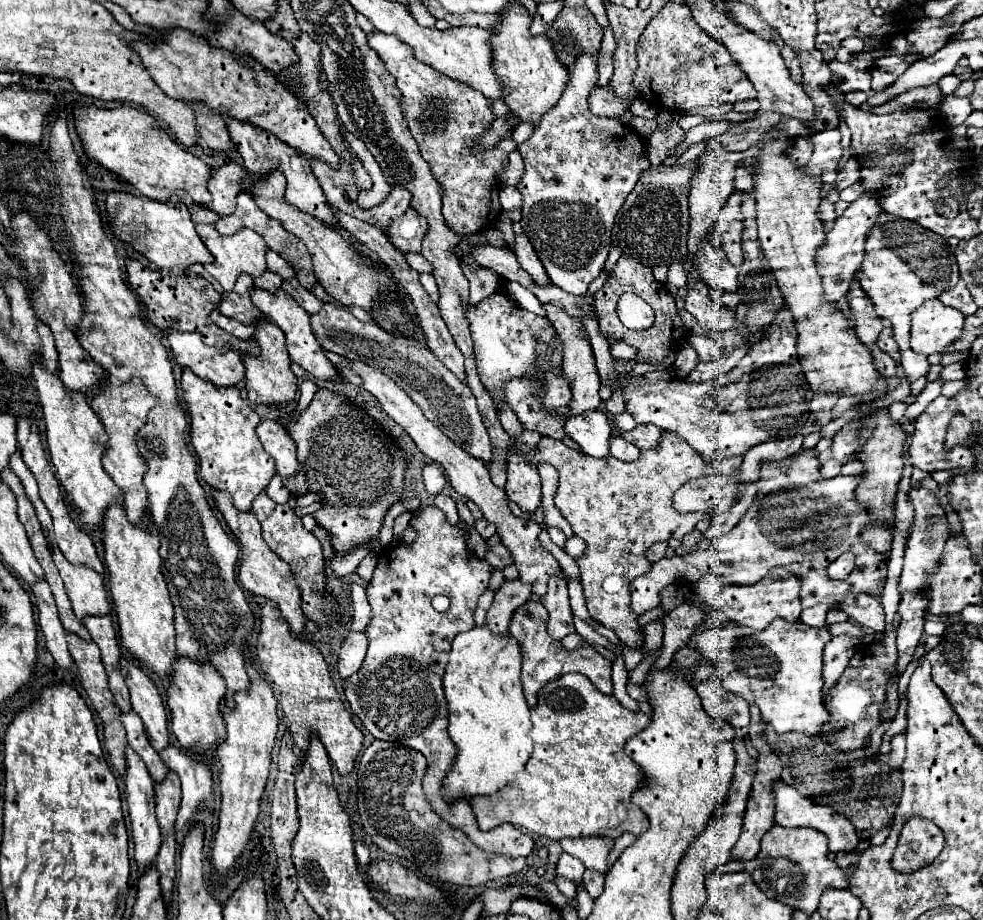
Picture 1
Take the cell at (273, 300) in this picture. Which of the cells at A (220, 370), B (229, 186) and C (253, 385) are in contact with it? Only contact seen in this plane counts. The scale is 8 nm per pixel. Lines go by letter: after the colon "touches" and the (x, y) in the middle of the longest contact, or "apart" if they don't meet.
A: apart
B: apart
C: touches (283, 334)

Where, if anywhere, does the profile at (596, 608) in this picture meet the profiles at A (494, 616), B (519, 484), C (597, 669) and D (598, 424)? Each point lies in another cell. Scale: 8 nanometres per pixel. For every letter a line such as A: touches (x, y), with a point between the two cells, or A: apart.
A: apart
B: touches (527, 459)
C: apart
D: touches (593, 456)

